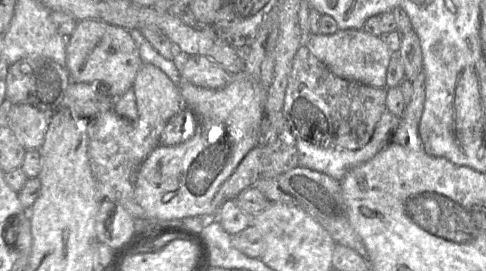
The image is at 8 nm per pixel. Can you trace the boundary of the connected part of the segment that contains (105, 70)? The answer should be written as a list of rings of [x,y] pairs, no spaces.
[[[87,19],[78,21],[75,30],[67,40],[66,68],[71,80],[80,83],[100,81],[96,89],[102,95],[110,95],[114,98],[123,95],[127,90],[133,87],[134,79],[142,64],[139,51],[130,32],[125,28],[101,20]]]

